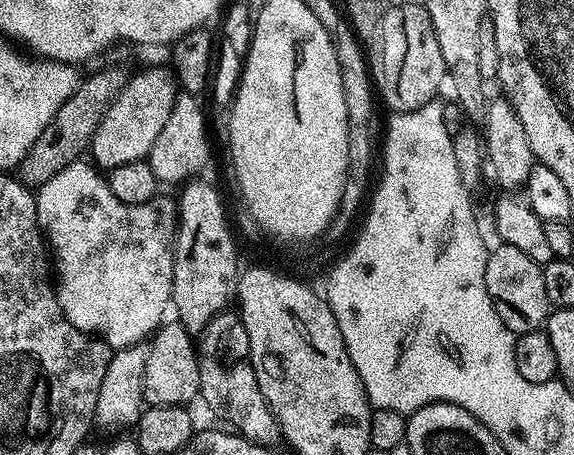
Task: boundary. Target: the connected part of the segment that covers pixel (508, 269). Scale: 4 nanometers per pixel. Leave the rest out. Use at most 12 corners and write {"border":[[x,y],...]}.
{"border":[[519,247],[490,252],[487,295],[514,335],[551,312],[542,265]]}

